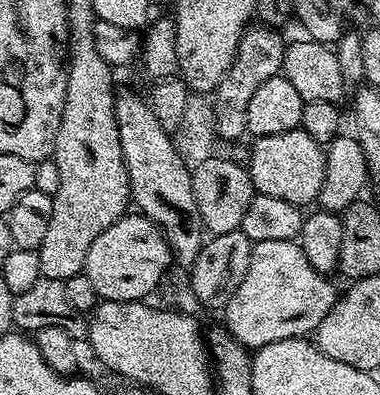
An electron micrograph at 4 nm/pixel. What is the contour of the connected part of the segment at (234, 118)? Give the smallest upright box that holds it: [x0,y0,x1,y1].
[212,26,286,142]

